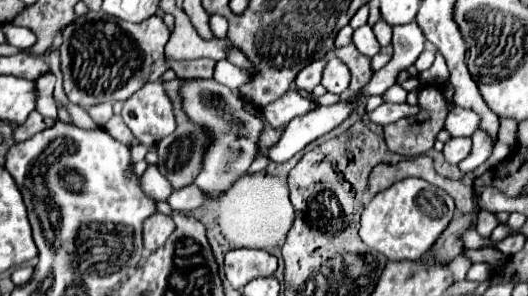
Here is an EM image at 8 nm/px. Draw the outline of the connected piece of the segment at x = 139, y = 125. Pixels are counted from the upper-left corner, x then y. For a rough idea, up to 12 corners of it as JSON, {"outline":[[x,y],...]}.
{"outline":[[160,81],[126,99],[122,119],[146,147],[176,129]]}

